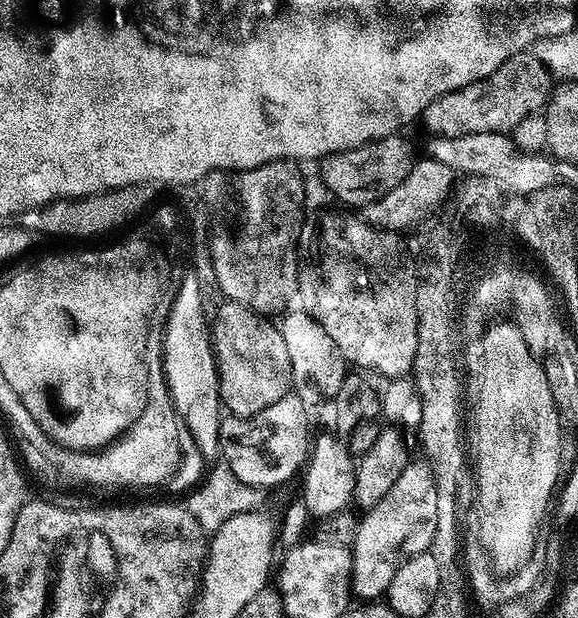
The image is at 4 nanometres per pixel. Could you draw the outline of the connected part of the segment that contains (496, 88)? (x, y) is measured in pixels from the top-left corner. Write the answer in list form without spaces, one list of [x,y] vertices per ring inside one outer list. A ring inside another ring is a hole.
[[[521,51],[516,57],[508,57],[496,73],[436,97],[436,101],[422,111],[420,119],[426,122],[433,136],[464,137],[493,131],[510,133],[529,115],[537,115],[547,106],[555,87],[555,80],[545,65],[530,51]]]

